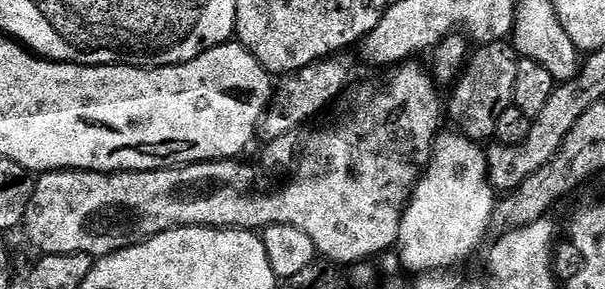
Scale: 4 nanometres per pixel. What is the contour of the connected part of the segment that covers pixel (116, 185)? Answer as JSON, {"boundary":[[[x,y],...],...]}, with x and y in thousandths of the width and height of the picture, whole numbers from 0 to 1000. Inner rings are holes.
{"boundary":[[[678,211],[658,228],[648,249],[650,260],[636,287],[631,315],[623,315],[598,370],[583,384],[579,412],[565,419],[559,439],[545,453],[531,453],[511,495],[511,526],[502,526],[501,547],[489,567],[491,609],[473,640],[466,661],[451,661],[446,675],[421,675],[412,661],[418,640],[418,606],[392,550],[357,550],[354,564],[309,564],[302,578],[278,578],[268,592],[78,592],[56,630],[55,692],[41,740],[40,796],[48,796],[48,827],[63,855],[63,872],[89,882],[91,875],[144,875],[155,889],[182,882],[192,869],[210,862],[217,848],[230,848],[250,820],[256,820],[271,799],[281,799],[291,785],[364,785],[367,792],[443,792],[460,779],[466,785],[486,785],[501,792],[507,820],[524,851],[526,886],[536,889],[547,910],[559,917],[588,917],[598,903],[615,900],[615,882],[630,882],[636,865],[655,858],[660,820],[660,779],[666,765],[669,716],[683,682],[683,657],[689,651],[689,630],[709,574],[709,550],[716,536],[716,502],[731,450],[729,398],[732,412],[732,343],[722,332],[724,291],[717,263],[707,242],[688,232],[688,215]]]}

